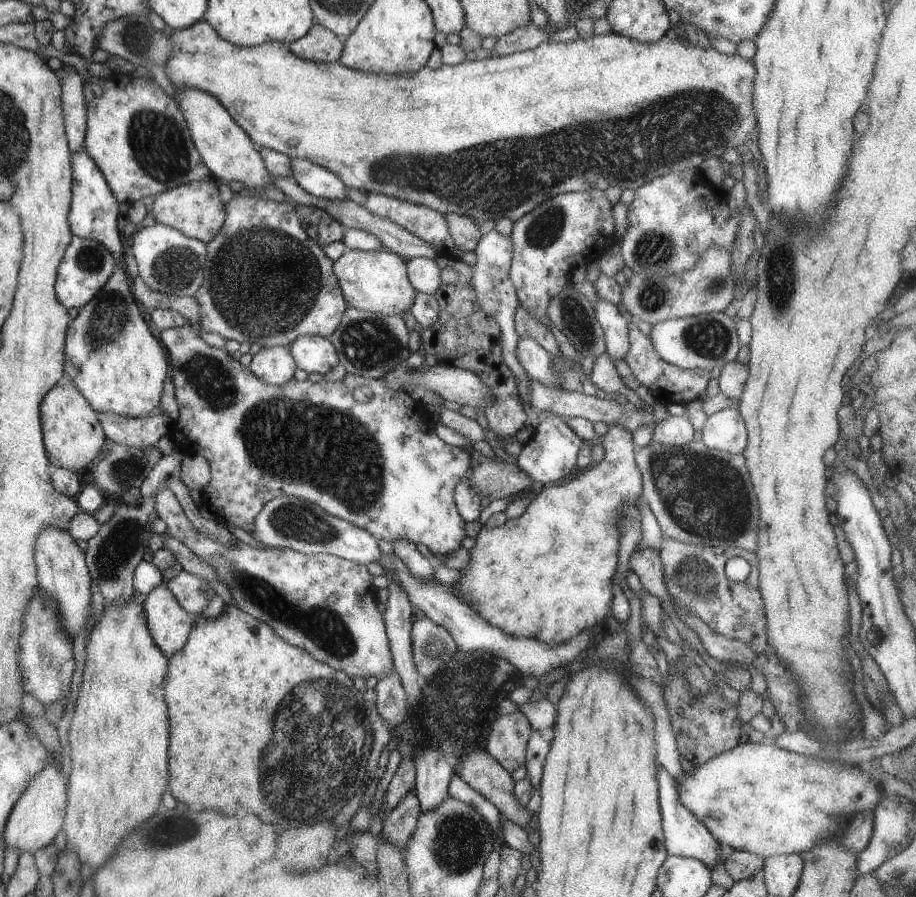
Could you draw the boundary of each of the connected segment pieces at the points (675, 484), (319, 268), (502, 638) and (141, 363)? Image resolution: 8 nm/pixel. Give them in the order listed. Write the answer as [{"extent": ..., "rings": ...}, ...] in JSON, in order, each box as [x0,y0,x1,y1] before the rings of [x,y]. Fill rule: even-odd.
[{"extent":[635,440,760,553],"rings":[[[652,440],[648,446],[635,449],[635,461],[642,474],[642,484],[644,484],[642,496],[656,517],[663,537],[690,542],[696,546],[720,546],[720,548],[736,546],[756,553],[760,506],[744,455],[735,456],[712,450],[703,441],[692,441],[686,446],[675,447]]]},{"extent":[194,193,348,347],"rings":[[[234,193],[225,208],[224,226],[206,243],[204,280],[194,294],[194,300],[200,306],[198,314],[202,330],[240,344],[257,342],[262,347],[290,347],[304,334],[329,337],[340,326],[348,304],[334,274],[334,261],[304,232],[296,216],[295,204]]]},{"extent":[376,552,592,678],"rings":[[[394,552],[382,554],[376,562],[382,566],[384,575],[388,579],[392,578],[394,582],[398,582],[402,588],[406,589],[406,594],[408,594],[408,600],[410,600],[411,604],[422,610],[426,618],[439,624],[442,628],[446,628],[457,644],[457,650],[462,652],[462,654],[468,652],[486,652],[490,656],[502,658],[502,660],[510,662],[512,666],[516,666],[518,672],[520,672],[520,676],[535,676],[540,678],[550,673],[553,669],[558,669],[569,662],[576,661],[578,656],[582,652],[586,652],[586,649],[590,646],[590,640],[592,640],[590,629],[582,630],[574,638],[570,638],[570,640],[566,640],[564,644],[558,644],[558,646],[550,646],[550,644],[534,640],[534,638],[506,636],[506,632],[502,632],[496,626],[488,624],[480,614],[476,614],[467,604],[456,598],[447,584],[442,584],[442,582],[436,580],[422,582],[416,576],[412,576],[410,570],[408,570],[408,566]]]},{"extent":[64,262,168,417],"rings":[[[119,262],[102,290],[88,304],[79,308],[78,316],[70,321],[66,331],[64,370],[95,411],[140,417],[150,415],[160,406],[160,397],[168,376],[168,360],[158,338],[150,333],[142,317],[132,294],[131,279],[124,263]]]}]

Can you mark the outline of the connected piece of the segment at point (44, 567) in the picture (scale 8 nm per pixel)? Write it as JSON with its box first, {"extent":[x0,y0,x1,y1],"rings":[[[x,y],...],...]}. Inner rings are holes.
{"extent":[35,527,91,637],"rings":[[[48,527],[39,533],[36,542],[35,561],[38,567],[39,587],[44,588],[55,603],[61,623],[68,634],[77,637],[81,627],[91,614],[90,592],[91,576],[85,561],[85,552],[78,547],[68,531]]]}

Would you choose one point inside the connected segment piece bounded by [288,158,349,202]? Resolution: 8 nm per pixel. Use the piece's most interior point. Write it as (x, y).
(325, 185)

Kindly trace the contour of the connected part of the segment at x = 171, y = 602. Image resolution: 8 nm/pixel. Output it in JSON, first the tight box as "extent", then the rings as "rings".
{"extent":[142,582,195,658],"rings":[[[166,582],[147,594],[142,605],[148,630],[164,656],[170,658],[175,652],[182,650],[195,617],[178,604]]]}

